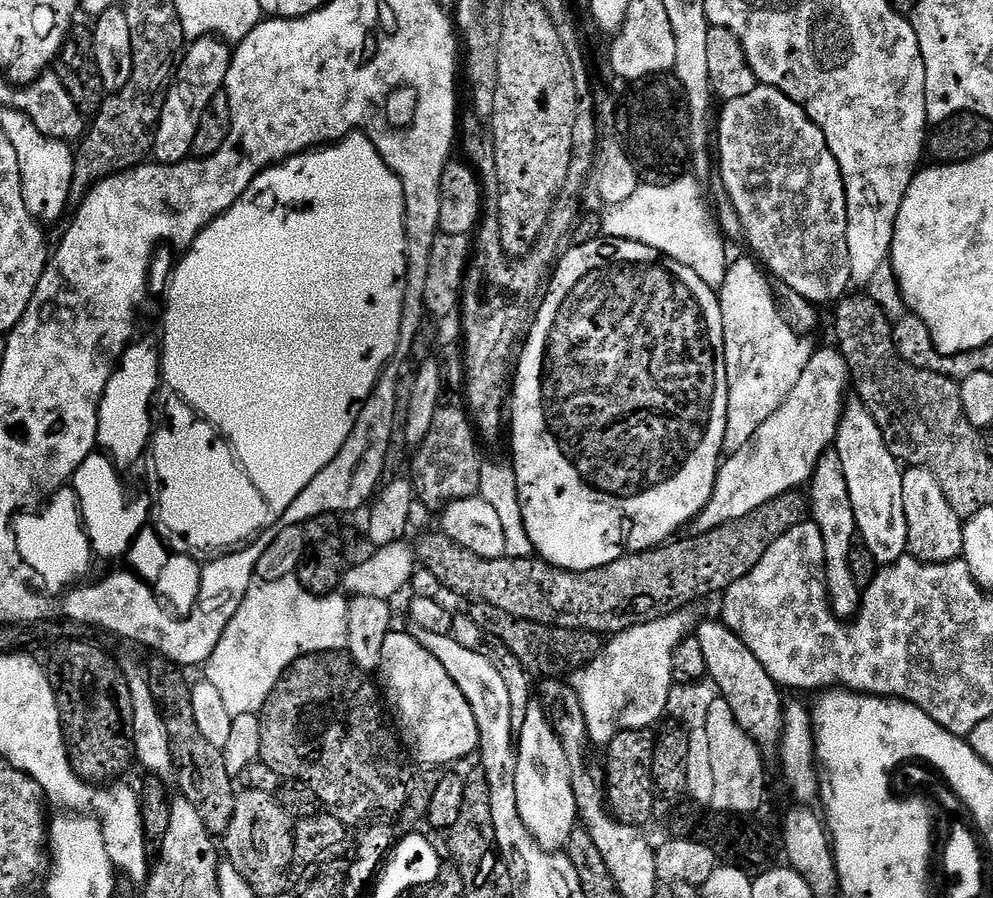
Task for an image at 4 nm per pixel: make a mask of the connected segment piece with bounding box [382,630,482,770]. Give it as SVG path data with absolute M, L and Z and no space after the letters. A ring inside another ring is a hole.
M399 630L389 632L385 638L382 675L388 685L391 705L395 707L395 713L398 714L404 740L410 746L408 756L420 763L417 765L423 766L425 769L440 770L443 764L456 764L459 760L466 759L471 752L473 755L479 749L482 731L477 726L467 703L446 670L439 665L435 658L430 656L415 635L407 636L406 633L399 632Z

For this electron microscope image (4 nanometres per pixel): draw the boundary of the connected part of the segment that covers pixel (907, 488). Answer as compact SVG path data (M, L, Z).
M908 468L905 473L898 480L898 507L908 535L907 555L921 564L946 564L957 559L962 552L964 530L961 517L944 501L945 489L934 482L925 468Z

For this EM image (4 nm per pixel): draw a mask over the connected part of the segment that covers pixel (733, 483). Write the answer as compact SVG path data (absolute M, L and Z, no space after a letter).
M835 347L816 350L810 358L809 364L802 370L802 376L797 385L790 390L790 394L785 401L778 406L774 414L766 418L758 426L757 432L748 442L737 452L731 453L721 463L716 473L716 485L712 490L712 497L708 499L708 504L700 512L694 521L694 528L697 533L709 532L734 518L742 518L758 506L770 502L787 492L795 492L803 489L811 481L812 473L816 471L818 462L833 447L836 439L836 430L840 425L840 414L846 407L844 400L844 388L849 387L850 377L840 353Z

